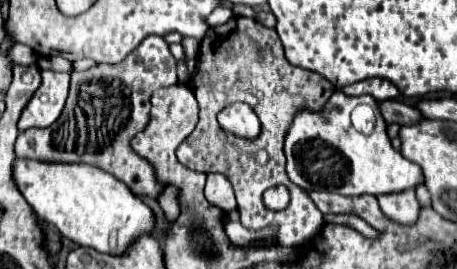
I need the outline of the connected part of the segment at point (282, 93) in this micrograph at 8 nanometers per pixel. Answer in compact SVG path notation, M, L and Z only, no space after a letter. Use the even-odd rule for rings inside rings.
M235 16L231 18L225 26L217 26L211 28L209 34L205 36L205 40L201 42L201 56L199 56L199 74L193 78L193 92L197 94L197 102L199 102L199 122L195 126L195 130L181 142L181 146L177 148L177 158L183 166L197 170L197 172L225 172L225 176L231 180L233 190L235 190L235 198L237 198L237 210L241 214L241 224L249 230L263 230L263 228L275 228L277 234L277 244L279 246L297 246L297 244L305 244L307 240L311 240L315 234L321 232L325 220L321 210L311 202L311 198L289 180L287 170L285 170L285 152L283 152L283 142L287 136L289 126L293 124L293 118L297 116L297 112L301 110L311 110L311 112L321 112L325 108L325 104L329 102L331 94L335 92L335 86L321 78L317 72L293 66L285 54L283 54L283 46L281 40L277 36L277 32L273 28L265 28L263 24L245 18L245 16ZM233 102L245 102L249 104L255 114L261 120L261 134L257 138L257 142L243 142L233 134L225 134L225 130L221 130L221 126L217 124L217 112L221 112L225 106L233 104ZM285 184L291 192L291 202L285 210L281 212L273 212L263 204L263 192L267 188Z

